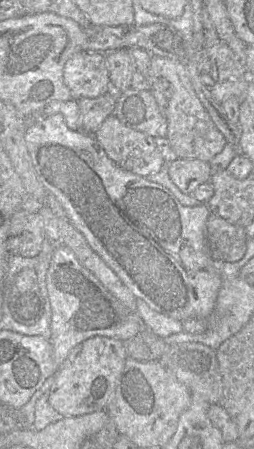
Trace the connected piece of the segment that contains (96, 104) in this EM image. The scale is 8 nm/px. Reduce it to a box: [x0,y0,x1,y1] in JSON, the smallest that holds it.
[77,90,118,134]

